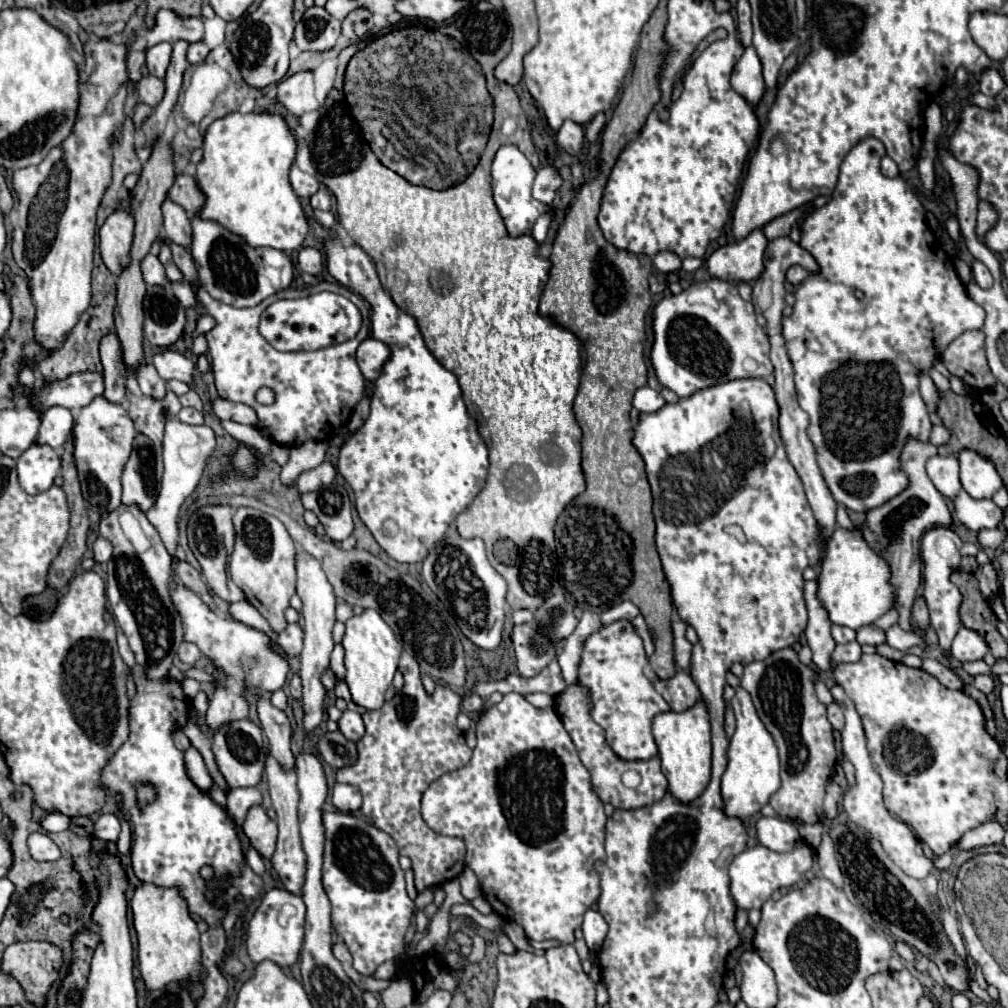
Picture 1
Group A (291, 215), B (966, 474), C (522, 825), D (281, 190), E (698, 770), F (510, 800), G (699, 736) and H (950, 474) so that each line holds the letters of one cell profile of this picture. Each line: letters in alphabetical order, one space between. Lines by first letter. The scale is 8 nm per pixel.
A D
B
C F
E G
H

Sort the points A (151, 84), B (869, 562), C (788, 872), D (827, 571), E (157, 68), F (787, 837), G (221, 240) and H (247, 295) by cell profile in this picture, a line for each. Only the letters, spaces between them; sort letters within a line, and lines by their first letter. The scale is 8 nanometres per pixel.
A
B D
C
E
F
G H

